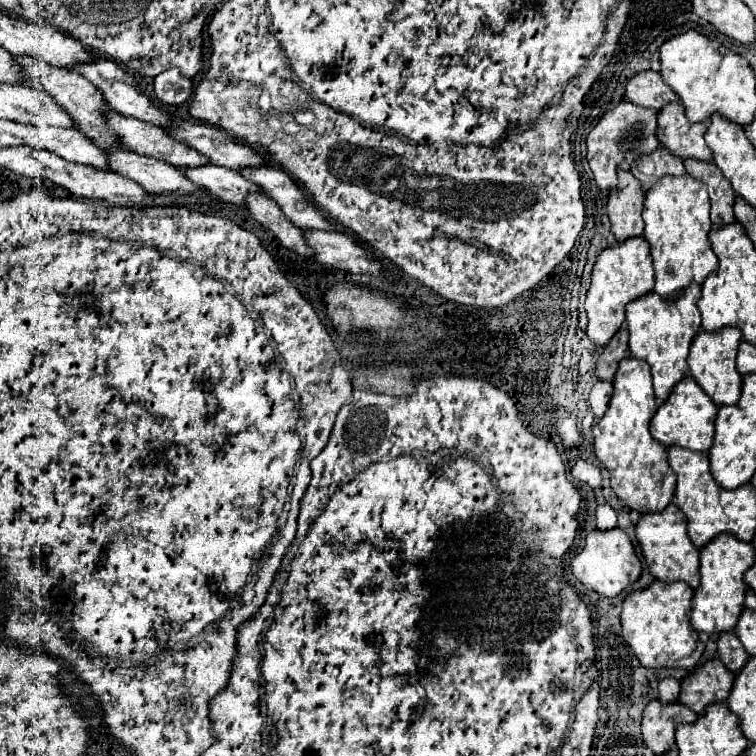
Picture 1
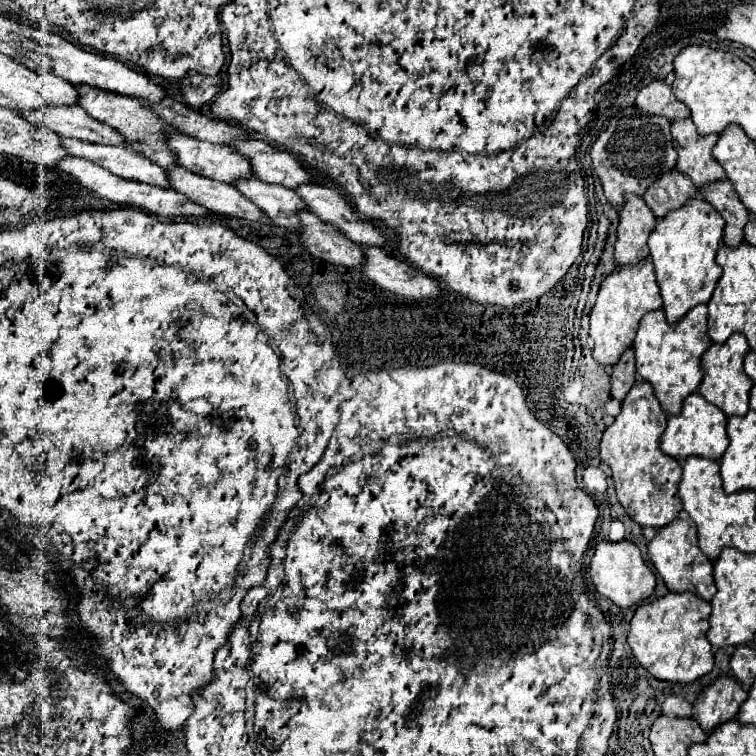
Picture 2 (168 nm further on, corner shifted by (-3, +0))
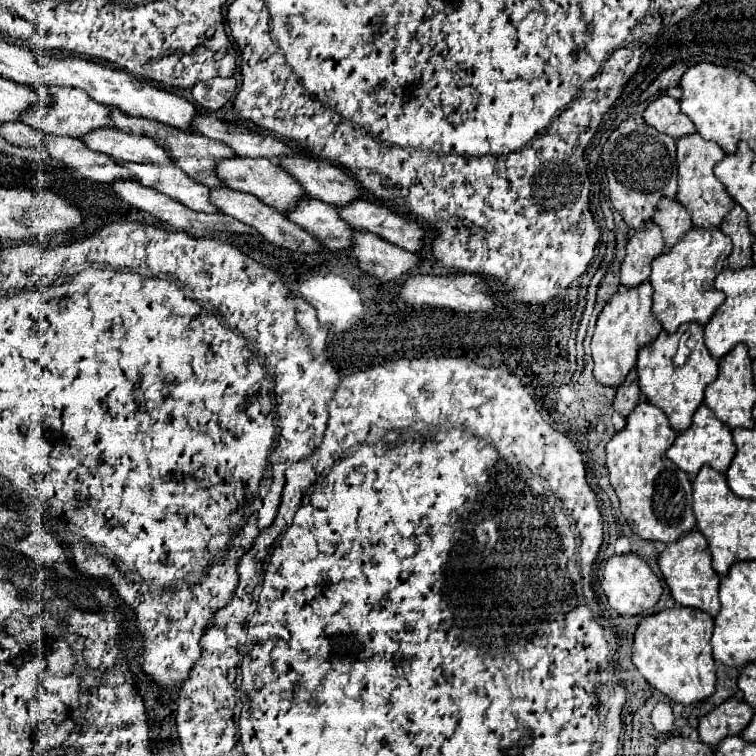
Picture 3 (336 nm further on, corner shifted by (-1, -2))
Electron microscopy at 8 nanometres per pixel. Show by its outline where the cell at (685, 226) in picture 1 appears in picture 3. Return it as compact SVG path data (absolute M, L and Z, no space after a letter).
M690 229L668 253L652 263L650 283L654 289L652 313L666 333L674 333L682 323L706 325L724 301L724 295L714 289L716 275L724 269L732 251L730 239L720 229Z

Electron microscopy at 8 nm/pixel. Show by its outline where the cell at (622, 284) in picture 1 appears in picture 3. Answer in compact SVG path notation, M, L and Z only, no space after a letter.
M642 283L642 287L618 291L602 309L596 321L596 331L592 337L592 357L594 357L594 377L598 383L618 389L630 369L636 367L636 357L640 347L650 345L662 327L652 315L652 285Z

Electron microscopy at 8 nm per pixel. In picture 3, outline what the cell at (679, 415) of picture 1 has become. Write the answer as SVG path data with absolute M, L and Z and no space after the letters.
M700 405L698 411L694 413L694 421L692 421L690 429L678 433L676 441L672 443L672 447L666 455L668 455L668 459L672 459L676 463L678 469L682 469L690 475L698 475L698 471L704 465L708 465L720 473L726 473L730 467L730 461L734 457L734 451L736 451L736 445L732 439L732 429L726 423L722 423L706 405Z

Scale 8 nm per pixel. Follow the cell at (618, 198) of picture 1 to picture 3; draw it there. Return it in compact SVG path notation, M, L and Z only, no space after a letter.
M648 223L646 231L632 233L626 245L626 259L620 269L620 283L624 287L638 287L650 279L650 265L664 253L664 239L660 227Z

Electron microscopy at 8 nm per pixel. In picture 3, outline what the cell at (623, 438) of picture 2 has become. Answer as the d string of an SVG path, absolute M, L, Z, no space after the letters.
M646 401L638 403L634 415L626 421L626 427L616 433L606 447L606 467L610 483L620 499L620 511L632 533L638 537L676 543L682 535L696 529L696 517L692 511L692 479L666 457L666 451L676 439L676 431L668 425L666 415Z

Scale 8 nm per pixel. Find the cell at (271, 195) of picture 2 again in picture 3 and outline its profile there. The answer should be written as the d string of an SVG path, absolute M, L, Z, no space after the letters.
M302 199L302 203L298 203L294 211L286 213L286 217L300 227L306 227L306 231L312 231L312 235L318 235L330 251L348 251L354 247L356 227L338 215L336 205L318 199Z

